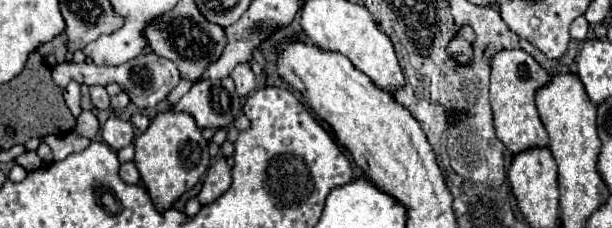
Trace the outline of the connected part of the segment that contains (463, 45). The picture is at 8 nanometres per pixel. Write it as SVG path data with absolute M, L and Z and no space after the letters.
M463 26L447 44L447 52L451 58L455 58L459 64L467 66L473 60L473 42L475 42L475 32L471 26Z

